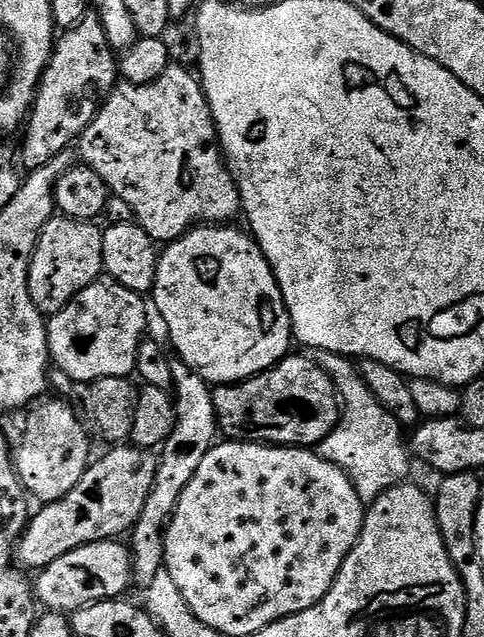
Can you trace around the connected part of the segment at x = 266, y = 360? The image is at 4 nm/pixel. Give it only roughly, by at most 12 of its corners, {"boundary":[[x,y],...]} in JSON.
{"boundary":[[248,231],[166,243],[151,299],[210,385],[290,355],[293,323]]}

